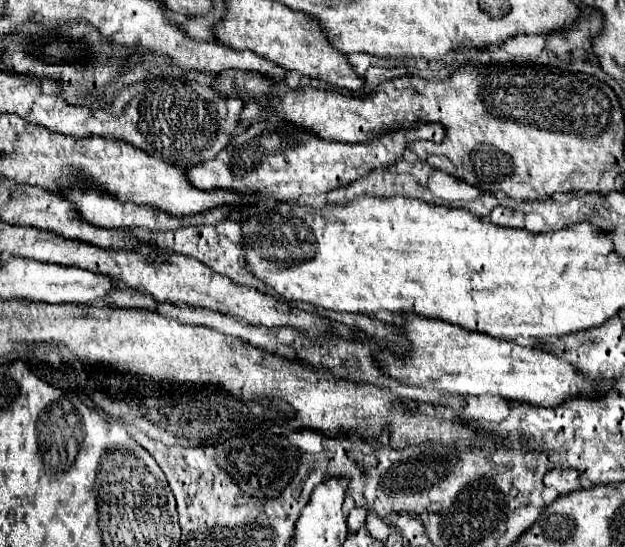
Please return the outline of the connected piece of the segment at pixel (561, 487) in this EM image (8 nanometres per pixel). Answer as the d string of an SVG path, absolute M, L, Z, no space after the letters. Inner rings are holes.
M553 469L545 475L545 485L555 487L561 495L567 495L571 491L581 489L579 473L575 469Z

